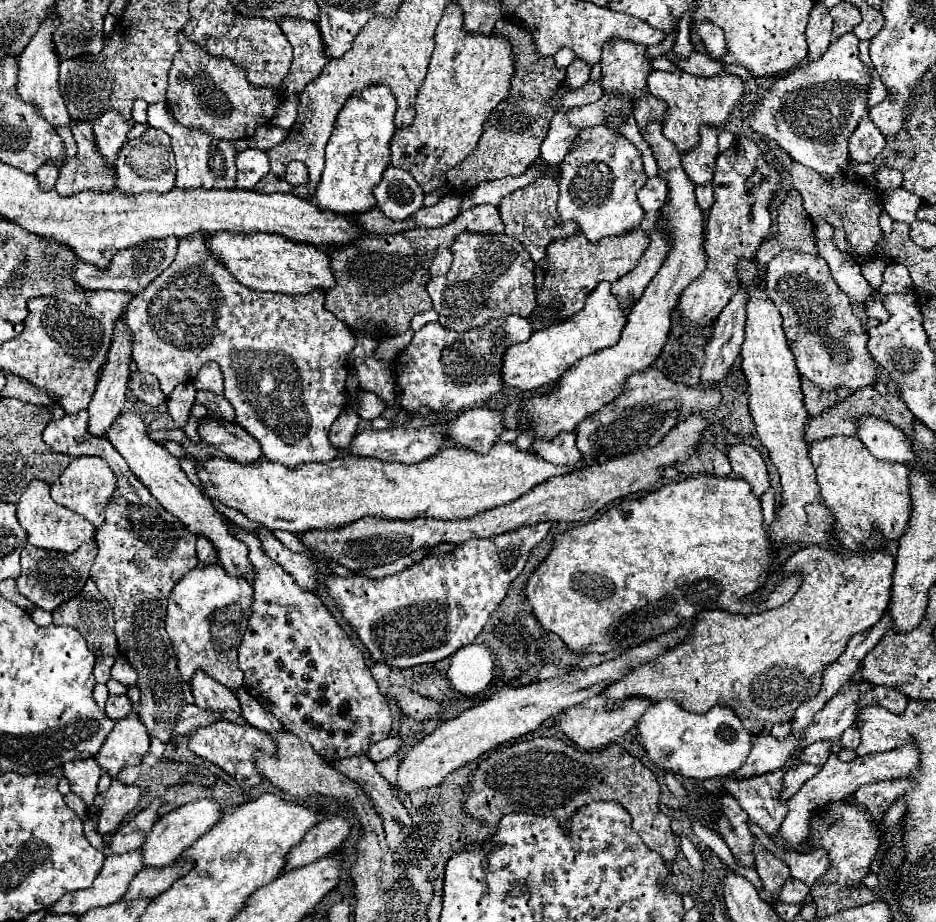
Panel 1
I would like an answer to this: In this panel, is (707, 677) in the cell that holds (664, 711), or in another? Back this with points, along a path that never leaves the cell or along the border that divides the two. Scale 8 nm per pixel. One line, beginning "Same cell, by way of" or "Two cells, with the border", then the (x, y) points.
Two cells, with the border (653, 703), (675, 700), (684, 710), (693, 713), (706, 713), (717, 705), (727, 706), (736, 713), (736, 716), (743, 722), (744, 728), (753, 736)

